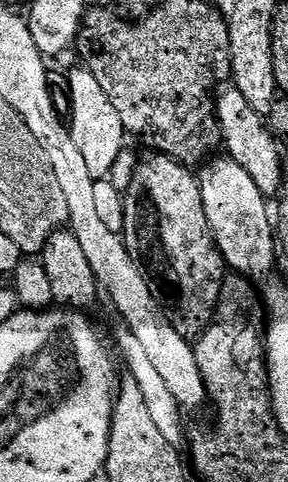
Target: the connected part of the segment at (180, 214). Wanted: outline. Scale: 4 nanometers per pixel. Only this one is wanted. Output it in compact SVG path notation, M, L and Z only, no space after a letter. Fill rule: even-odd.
M157 152L151 153L151 158L146 158L137 163L134 167L134 175L130 181L130 187L124 192L124 201L126 204L127 219L132 220L138 225L138 250L136 246L136 258L140 263L149 283L151 292L158 297L158 303L162 305L162 311L168 316L168 320L172 324L172 328L176 328L176 332L180 332L180 336L184 336L187 340L196 340L210 326L210 321L214 318L214 313L218 307L218 297L222 291L222 283L228 277L228 267L222 261L222 254L218 250L217 244L214 242L214 234L210 230L208 224L208 216L204 212L204 200L202 199L202 189L198 187L198 179L195 171L188 166L181 166L174 158L169 158L167 154Z

